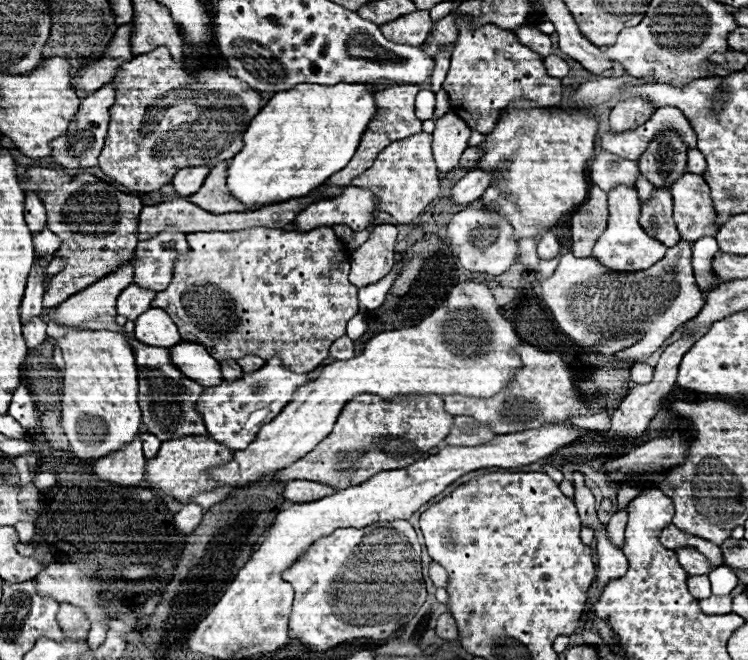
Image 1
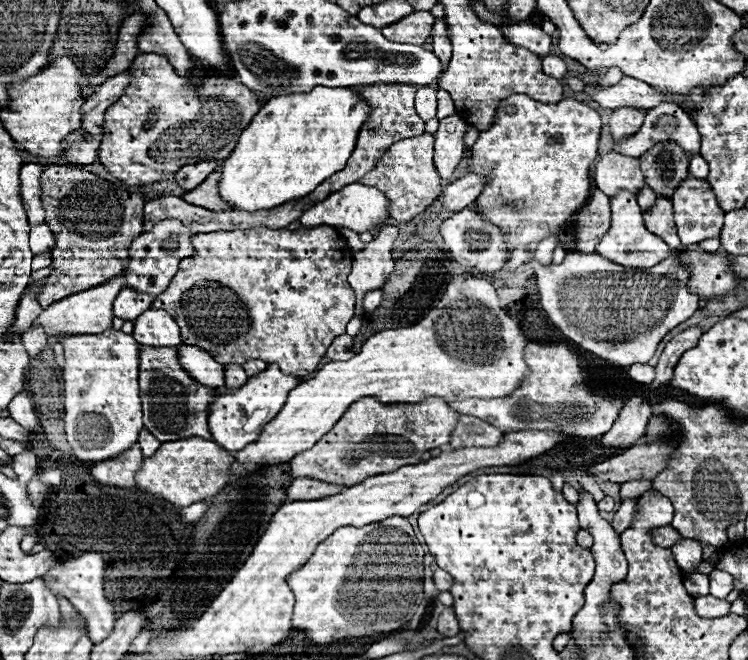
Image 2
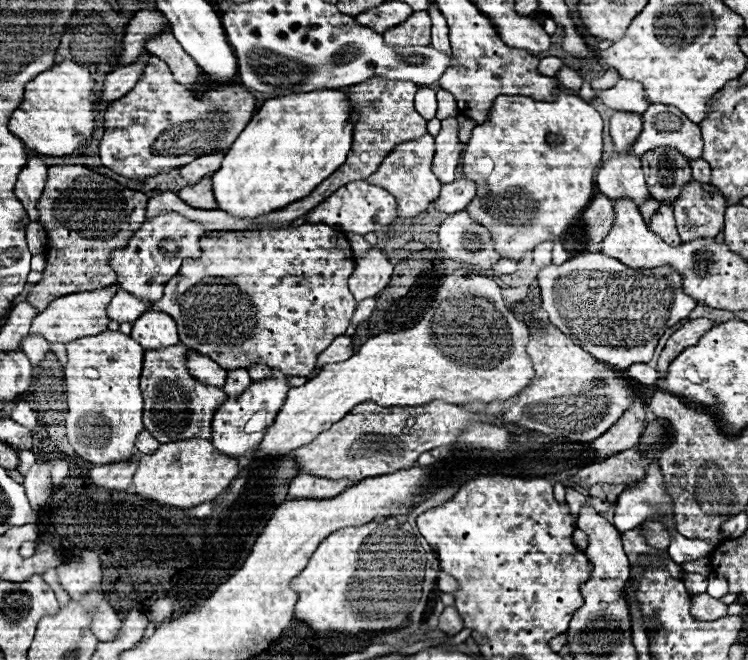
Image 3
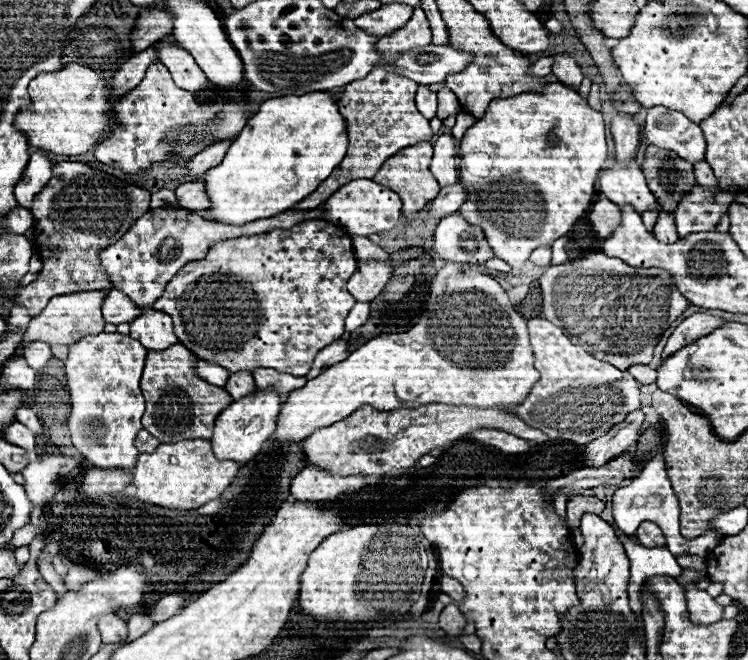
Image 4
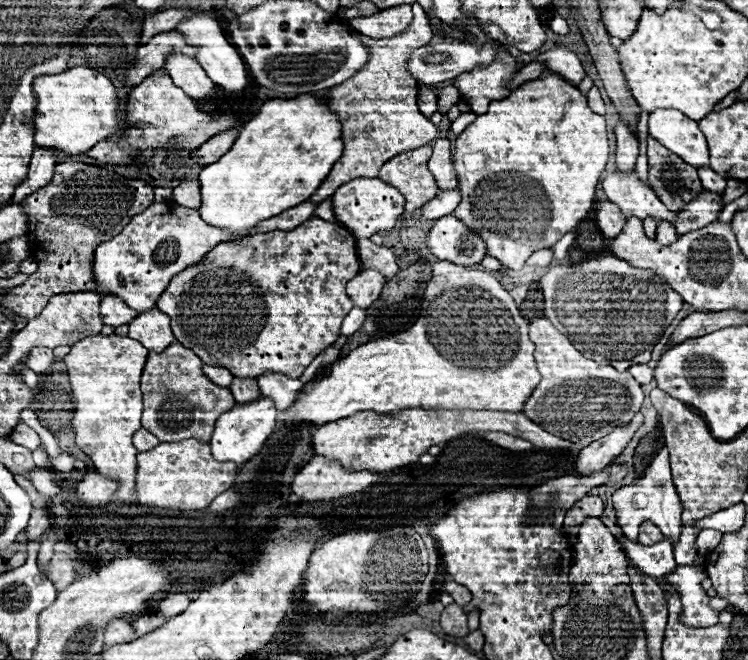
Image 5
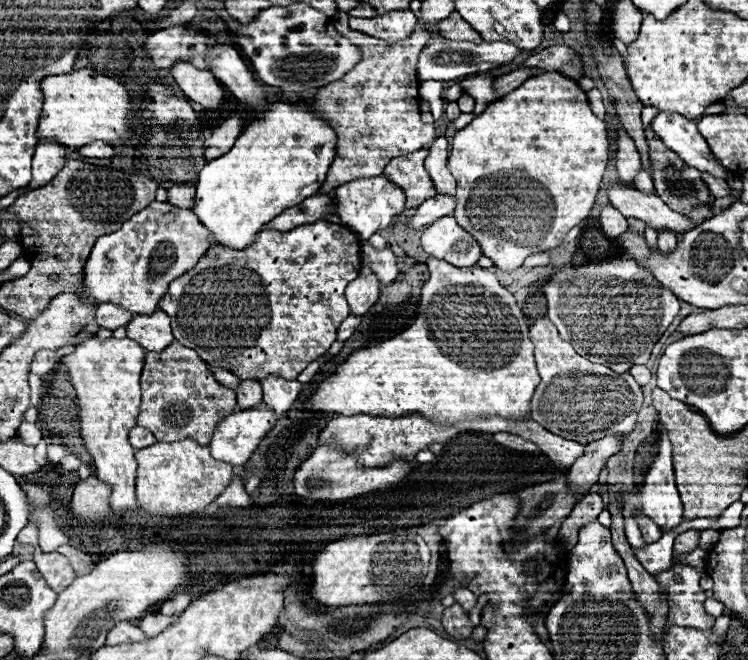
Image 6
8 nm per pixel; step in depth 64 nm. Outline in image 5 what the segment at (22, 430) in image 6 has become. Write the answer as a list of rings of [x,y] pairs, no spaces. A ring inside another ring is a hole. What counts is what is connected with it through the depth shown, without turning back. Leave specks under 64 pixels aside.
[[[20,422],[20,424],[12,430],[10,440],[12,440],[12,442],[20,442],[20,444],[22,444],[24,448],[28,448],[28,450],[36,450],[36,448],[40,446],[40,436],[38,436],[30,426],[26,426],[24,422]]]

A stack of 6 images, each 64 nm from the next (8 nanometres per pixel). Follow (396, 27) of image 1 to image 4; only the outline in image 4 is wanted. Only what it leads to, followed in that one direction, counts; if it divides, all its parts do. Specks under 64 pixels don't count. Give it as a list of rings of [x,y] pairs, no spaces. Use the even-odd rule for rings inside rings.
[[[416,8],[412,18],[406,22],[406,26],[402,26],[400,30],[382,36],[376,44],[376,48],[380,50],[380,54],[384,56],[384,60],[396,58],[400,52],[410,50],[412,46],[426,46],[432,42],[432,34],[430,34],[430,24],[426,20],[424,10]]]

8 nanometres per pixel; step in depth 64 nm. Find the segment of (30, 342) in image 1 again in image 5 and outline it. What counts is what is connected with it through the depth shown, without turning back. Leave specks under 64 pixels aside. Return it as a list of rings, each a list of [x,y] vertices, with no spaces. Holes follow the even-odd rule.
[[[36,346],[32,354],[26,358],[26,366],[36,374],[44,374],[52,362],[54,362],[54,354],[50,348],[44,348],[44,346]]]

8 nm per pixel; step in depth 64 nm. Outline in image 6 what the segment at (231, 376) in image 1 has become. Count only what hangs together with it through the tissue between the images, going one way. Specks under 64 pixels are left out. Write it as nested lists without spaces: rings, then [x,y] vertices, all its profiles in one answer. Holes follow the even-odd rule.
[[[240,382],[240,386],[236,388],[236,398],[238,398],[240,410],[254,408],[256,404],[262,402],[262,386],[260,386],[260,382]]]

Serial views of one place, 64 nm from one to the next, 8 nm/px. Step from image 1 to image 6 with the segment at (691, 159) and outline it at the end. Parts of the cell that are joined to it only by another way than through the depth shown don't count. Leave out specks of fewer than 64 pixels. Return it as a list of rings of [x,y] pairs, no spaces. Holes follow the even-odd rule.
[[[702,174],[702,178],[704,178],[704,182],[706,182],[706,186],[714,198],[730,194],[730,188],[728,188],[724,178],[712,178],[712,174]]]

